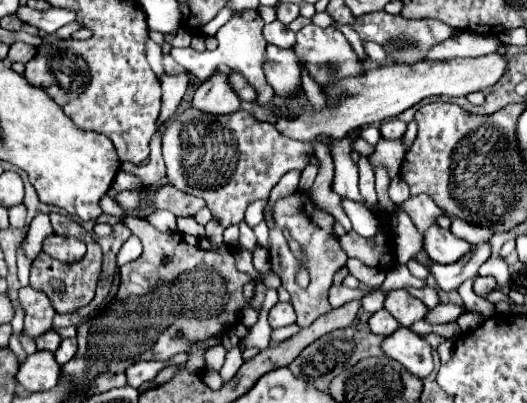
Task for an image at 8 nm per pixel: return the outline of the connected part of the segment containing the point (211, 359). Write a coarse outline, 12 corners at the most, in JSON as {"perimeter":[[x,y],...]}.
{"perimeter":[[210,346],[204,352],[204,368],[218,372],[224,362],[226,348]]}

